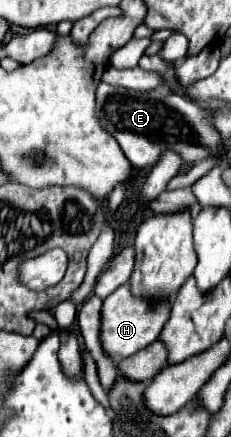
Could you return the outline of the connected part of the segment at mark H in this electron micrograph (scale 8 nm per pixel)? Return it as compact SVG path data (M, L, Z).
M126 285L118 287L112 295L106 297L102 305L102 319L100 319L100 343L102 351L108 357L130 357L132 353L148 347L158 339L158 333L162 331L162 325L166 323L166 317L170 313L170 305L166 309L150 309L150 305L142 305L142 301L134 301L130 297L130 289Z

